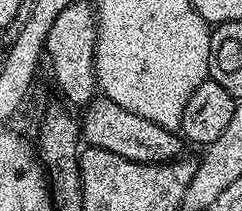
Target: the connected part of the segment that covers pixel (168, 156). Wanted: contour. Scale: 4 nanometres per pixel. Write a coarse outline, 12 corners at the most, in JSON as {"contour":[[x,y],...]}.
{"contour":[[92,98],[81,138],[141,164],[174,162],[184,139],[108,98]]}

